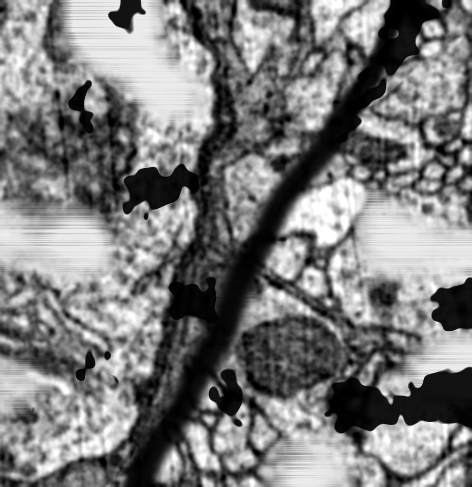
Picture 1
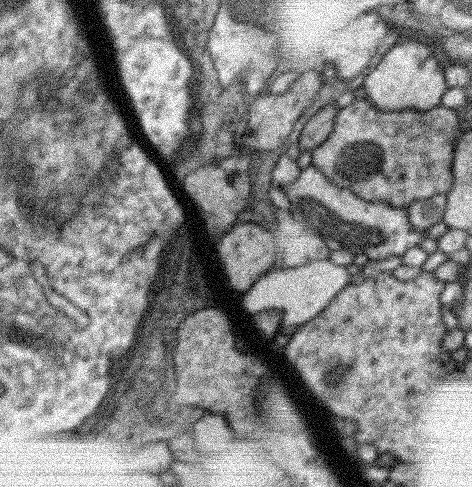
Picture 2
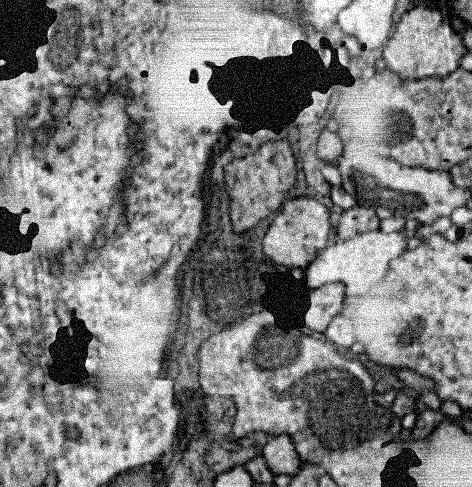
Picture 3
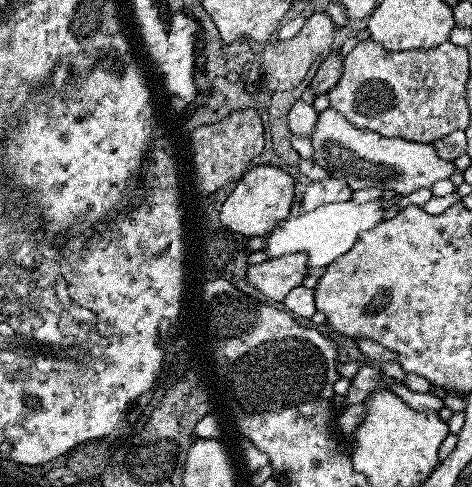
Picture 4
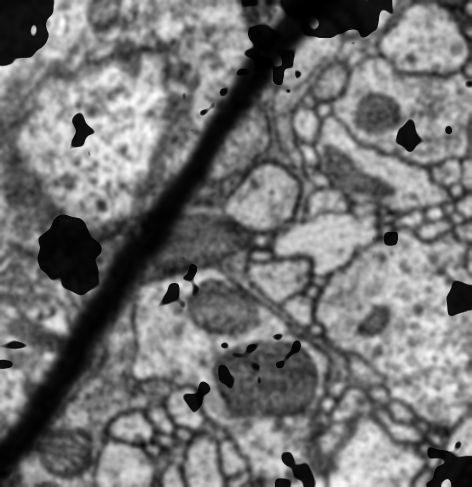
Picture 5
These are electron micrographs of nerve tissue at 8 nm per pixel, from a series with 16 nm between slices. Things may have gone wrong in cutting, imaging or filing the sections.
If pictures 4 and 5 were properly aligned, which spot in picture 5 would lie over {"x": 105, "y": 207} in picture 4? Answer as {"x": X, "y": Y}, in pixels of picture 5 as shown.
{"x": 116, "y": 208}

